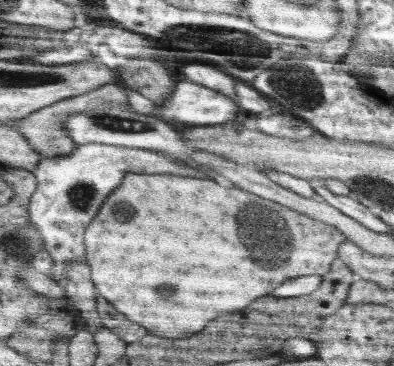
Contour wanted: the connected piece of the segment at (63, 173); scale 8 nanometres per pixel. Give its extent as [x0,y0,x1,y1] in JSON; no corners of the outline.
[28,143,208,289]

